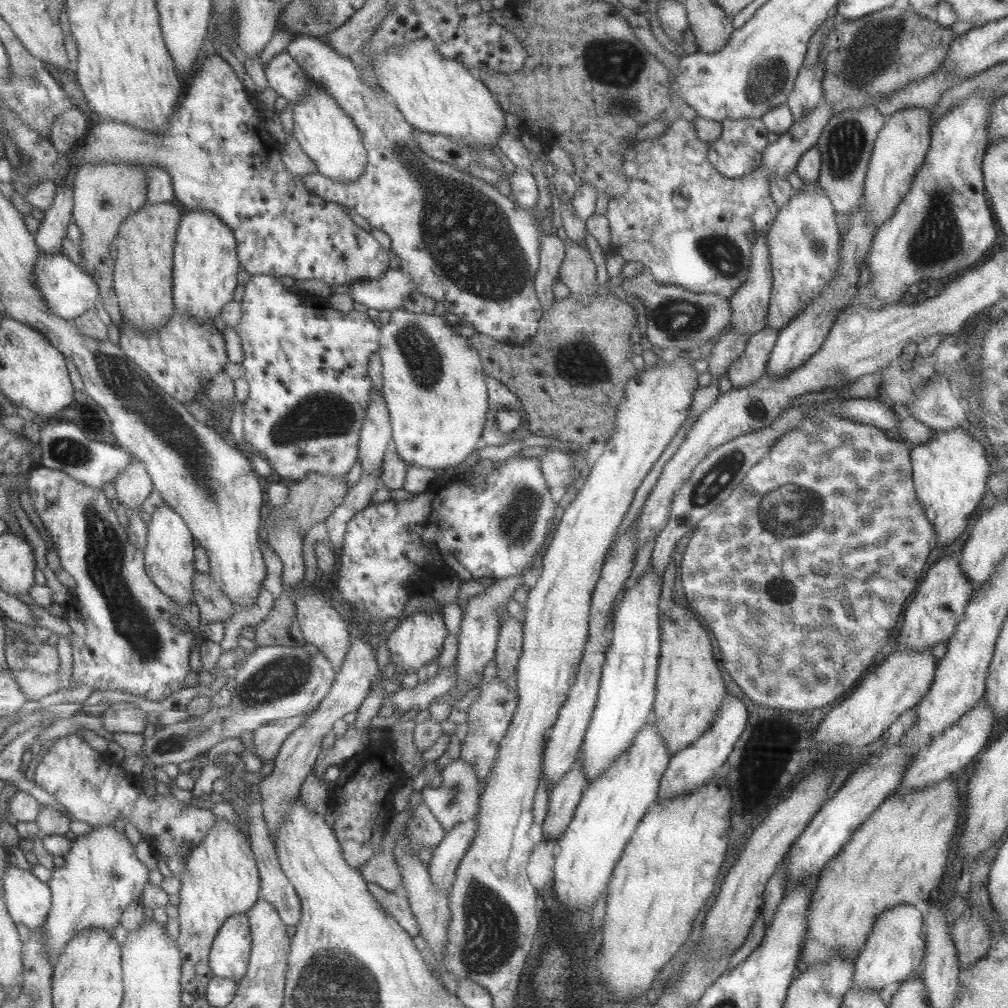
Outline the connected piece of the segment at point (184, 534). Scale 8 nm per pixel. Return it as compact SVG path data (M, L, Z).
M166 504L159 505L147 525L144 549L144 569L151 582L179 606L194 604L191 576L194 569L193 537L183 519Z

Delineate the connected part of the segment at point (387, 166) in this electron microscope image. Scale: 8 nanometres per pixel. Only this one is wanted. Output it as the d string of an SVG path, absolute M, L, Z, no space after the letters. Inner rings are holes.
M298 35L294 39L289 40L285 51L289 53L289 56L299 65L302 74L304 74L308 80L314 80L314 84L322 86L327 91L327 94L339 105L339 108L345 113L345 116L348 116L353 121L353 124L361 134L362 144L366 150L366 171L353 182L329 180L326 176L313 172L300 176L303 186L309 192L323 198L323 200L351 208L351 210L354 210L359 216L365 218L370 226L385 232L390 240L389 251L393 256L399 258L398 268L406 272L412 278L412 283L416 284L415 292L419 292L421 295L429 296L429 298L441 302L446 312L461 317L460 324L469 324L477 333L487 336L488 339L499 340L500 343L524 344L529 341L531 336L536 335L540 318L544 312L534 291L533 279L539 266L540 230L538 229L538 218L533 214L536 214L536 210L548 208L555 202L552 185L549 183L549 179L543 171L543 158L546 156L546 151L544 150L540 154L540 157L531 163L532 178L540 183L537 187L536 203L531 207L531 214L529 208L521 209L511 200L510 196L505 197L499 194L493 185L487 184L471 176L468 172L463 172L462 169L453 167L451 164L443 163L441 160L435 160L420 150L419 147L417 147L417 143L413 141L412 132L415 128L407 124L407 121L397 108L393 107L393 105L389 105L389 103L383 99L384 91L379 86L378 88L370 88L369 84L362 82L359 72L357 72L353 66L351 57L339 56L337 52L333 52L332 47L328 44L324 44L321 40L318 40L317 37L309 37L308 35Z

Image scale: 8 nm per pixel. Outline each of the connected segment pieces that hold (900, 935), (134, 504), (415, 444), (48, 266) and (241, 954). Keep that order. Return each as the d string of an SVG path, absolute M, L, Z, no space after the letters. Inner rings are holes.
M900 903L877 917L865 944L855 958L852 987L870 988L879 992L887 984L901 984L919 970L926 949L926 944L919 934L923 915L922 907Z
M131 455L130 463L121 470L115 479L115 497L125 510L136 510L151 494L153 484L147 475L144 464Z
M395 309L390 312L388 322L379 327L379 349L376 353L383 368L380 394L389 413L391 447L411 467L425 467L435 471L463 462L481 444L480 434L488 412L486 382L479 354L469 348L467 338L455 331L455 323L447 322L439 315Z
M60 251L57 254L42 254L37 257L34 268L34 281L43 297L43 302L54 315L60 316L71 322L81 316L89 308L94 308L99 298L98 288L91 277L83 268L69 261Z
M246 913L232 914L223 921L208 955L209 967L220 979L241 980L251 953L251 935Z

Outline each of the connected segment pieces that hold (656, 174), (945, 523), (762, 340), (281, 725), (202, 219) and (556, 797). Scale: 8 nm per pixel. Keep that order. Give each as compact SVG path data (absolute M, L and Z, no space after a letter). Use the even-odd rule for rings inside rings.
M824 101L818 104L811 112L808 112L801 120L795 121L785 132L780 134L779 139L775 140L772 144L765 146L762 152L760 163L749 173L740 177L726 177L720 172L715 170L715 167L709 162L708 150L709 145L707 142L701 142L697 138L694 122L681 117L676 118L657 138L646 139L642 142L634 144L624 154L623 170L622 173L627 177L627 190L619 197L609 199L607 202L607 208L604 213L608 222L610 232L610 246L609 253L617 253L622 256L625 261L637 261L643 264L644 268L648 269L651 273L653 280L656 283L662 285L675 285L684 288L692 293L709 293L716 294L721 298L729 299L730 296L739 288L740 284L746 279L746 274L749 268L751 249L753 241L756 240L756 236L759 232L767 232L767 229L771 226L771 221L775 218L778 211L778 206L772 201L770 195L770 178L772 176L785 176L794 170L799 157L809 148L815 145L815 142L819 140L819 130L823 130L823 126L827 124L827 121L833 116L830 111L830 104Z
M956 428L949 432L934 431L934 435L923 444L911 445L910 463L912 468L913 489L915 496L921 503L923 514L932 526L935 544L933 546L947 546L951 544L967 526L973 511L985 494L985 482L989 474L990 466L987 463L985 451L979 442L973 439L966 429Z
M765 326L749 337L743 353L727 367L725 377L729 379L731 388L753 385L763 377L769 352L777 341L777 333L774 328Z
M306 712L299 716L292 716L266 722L264 725L259 725L252 732L253 744L255 745L255 756L263 761L273 760L277 754L282 740L299 728L299 725L312 712Z
M189 210L179 221L172 254L172 299L177 314L190 316L197 322L212 322L223 304L233 300L237 272L241 269L236 242L231 229L218 217L203 210Z
M579 756L548 793L547 812L541 826L542 840L559 839L563 835L587 785Z

